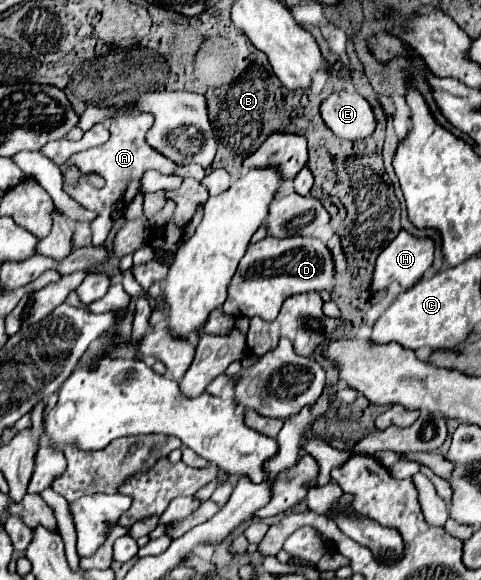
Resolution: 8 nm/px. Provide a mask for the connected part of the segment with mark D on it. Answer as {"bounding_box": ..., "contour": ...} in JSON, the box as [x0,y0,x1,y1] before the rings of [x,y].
{"bounding_box":[222,235,334,319],"contour":[[[272,235],[248,247],[242,257],[238,271],[232,279],[228,299],[222,305],[222,311],[230,317],[262,317],[274,319],[280,311],[280,305],[290,295],[308,293],[308,291],[332,291],[334,287],[334,261],[332,253],[316,237],[288,237],[276,239]]]}

